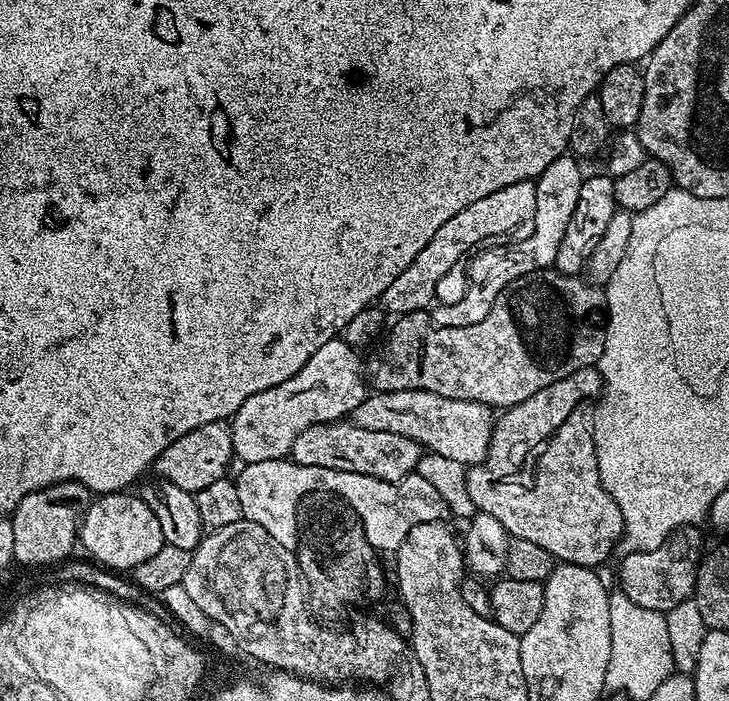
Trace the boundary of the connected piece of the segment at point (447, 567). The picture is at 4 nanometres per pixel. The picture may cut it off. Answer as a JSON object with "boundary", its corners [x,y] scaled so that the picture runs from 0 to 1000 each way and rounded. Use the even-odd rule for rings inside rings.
{"boundary":[[[608,743],[569,748],[543,783],[543,825],[551,862],[560,856],[571,856],[571,862],[593,862],[593,856],[626,862],[626,856],[634,856],[631,833],[639,822],[635,783],[612,749]]]}

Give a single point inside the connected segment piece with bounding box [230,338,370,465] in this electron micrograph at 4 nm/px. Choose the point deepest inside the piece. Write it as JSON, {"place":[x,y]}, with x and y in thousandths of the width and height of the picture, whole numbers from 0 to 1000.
{"place":[453,551]}

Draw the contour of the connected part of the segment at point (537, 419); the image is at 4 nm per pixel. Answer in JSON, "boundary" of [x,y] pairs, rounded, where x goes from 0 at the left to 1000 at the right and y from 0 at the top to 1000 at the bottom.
{"boundary":[[[816,524],[800,525],[787,534],[782,534],[776,539],[771,539],[765,545],[760,545],[754,551],[749,551],[749,556],[738,556],[738,562],[733,562],[727,568],[722,568],[722,573],[708,576],[704,582],[695,583],[690,589],[691,593],[679,601],[675,613],[675,629],[669,638],[667,653],[658,662],[646,663],[641,669],[639,698],[643,699],[645,710],[649,712],[649,722],[653,728],[676,735],[697,759],[702,767],[722,767],[722,773],[738,773],[738,779],[743,779],[743,785],[749,785],[764,800],[775,805],[791,805],[793,807],[804,807],[805,810],[818,813],[824,807],[823,803],[833,796],[840,787],[844,776],[852,775],[856,762],[856,746],[853,745],[853,728],[848,728],[848,716],[842,716],[842,710],[837,710],[837,705],[831,705],[831,699],[823,686],[820,676],[820,653],[818,652],[818,638],[812,629],[812,612],[804,603],[796,601],[796,593],[790,589],[790,581],[801,576],[805,571],[816,572],[824,563],[829,552],[829,542],[823,538],[822,529]]]}

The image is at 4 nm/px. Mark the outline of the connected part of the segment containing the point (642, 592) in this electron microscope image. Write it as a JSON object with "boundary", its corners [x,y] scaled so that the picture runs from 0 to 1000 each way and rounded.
{"boundary":[[[934,756],[918,765],[914,775],[903,779],[896,787],[861,787],[857,799],[850,805],[850,827],[853,843],[857,850],[864,853],[864,859],[875,859],[875,864],[886,864],[898,873],[912,876],[920,874],[920,867],[927,867],[938,854],[951,849],[955,837],[955,816],[963,799],[960,787],[960,770],[953,765],[953,757]]]}

